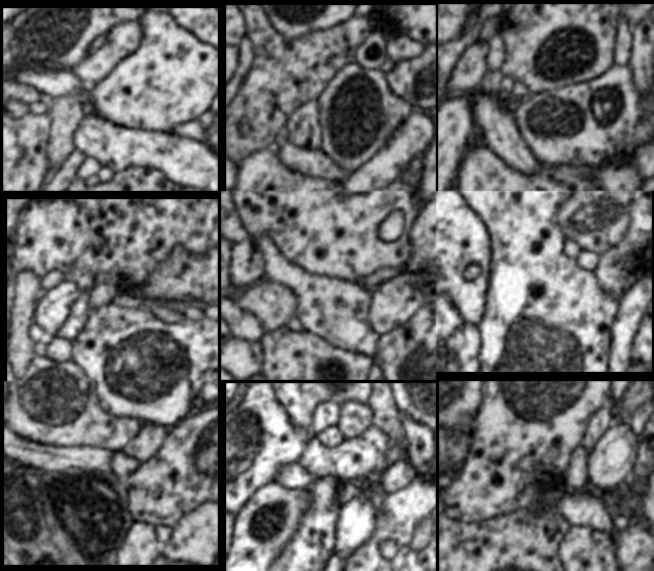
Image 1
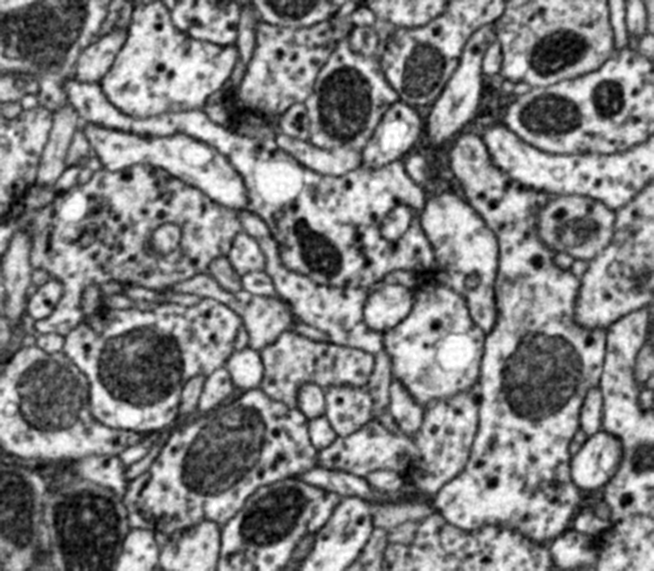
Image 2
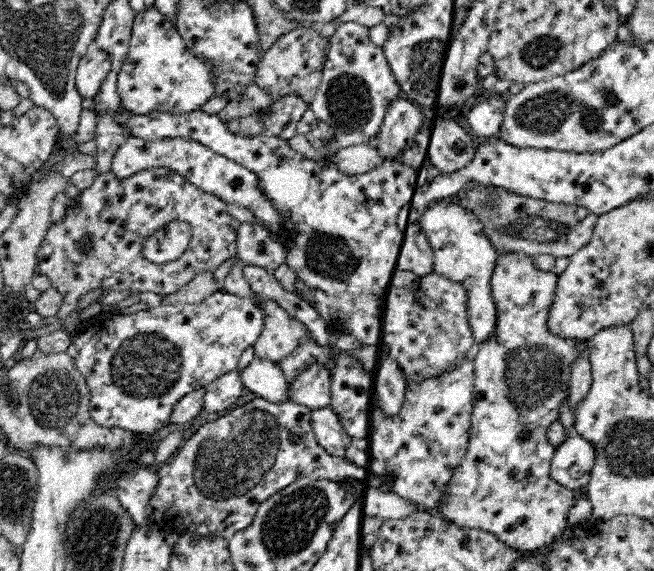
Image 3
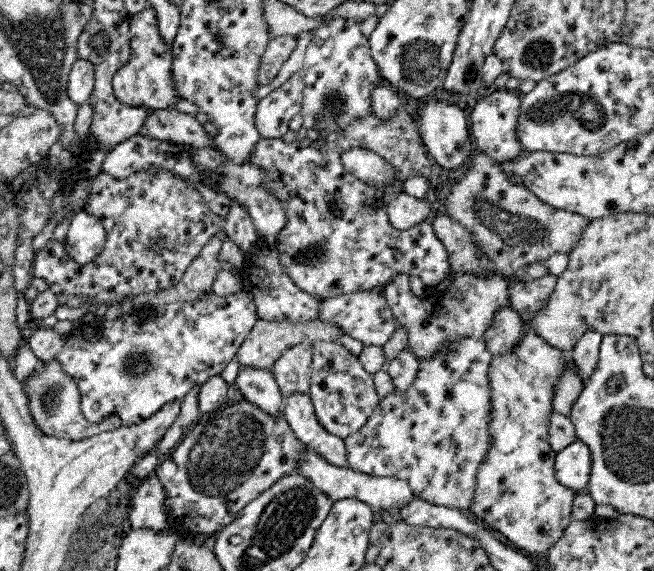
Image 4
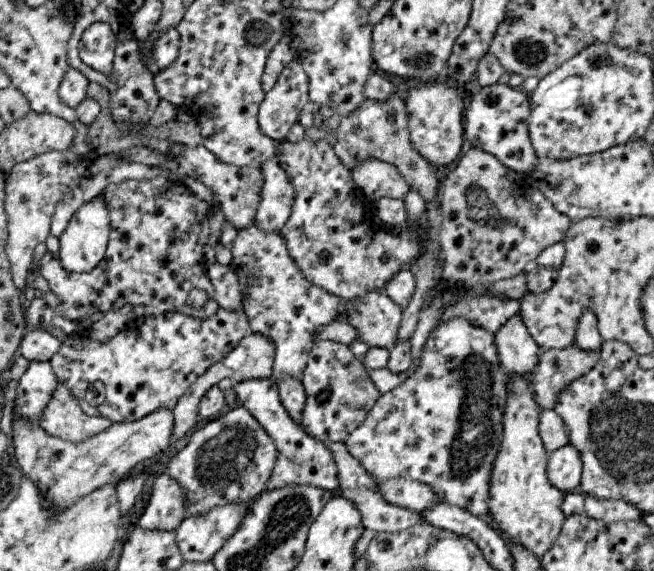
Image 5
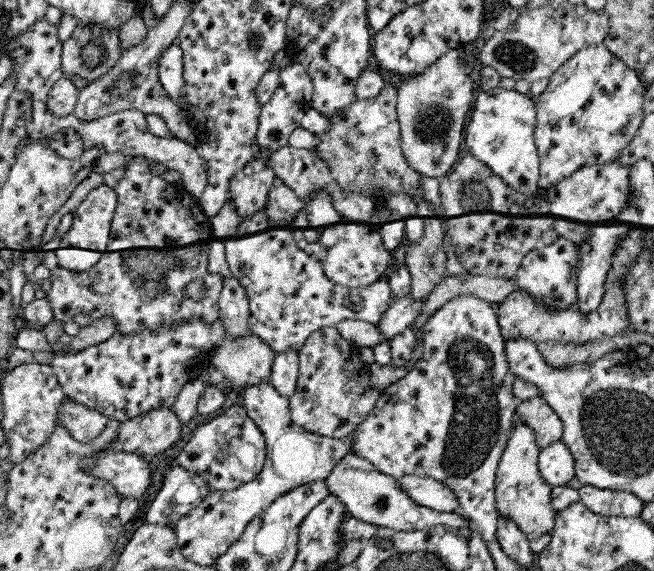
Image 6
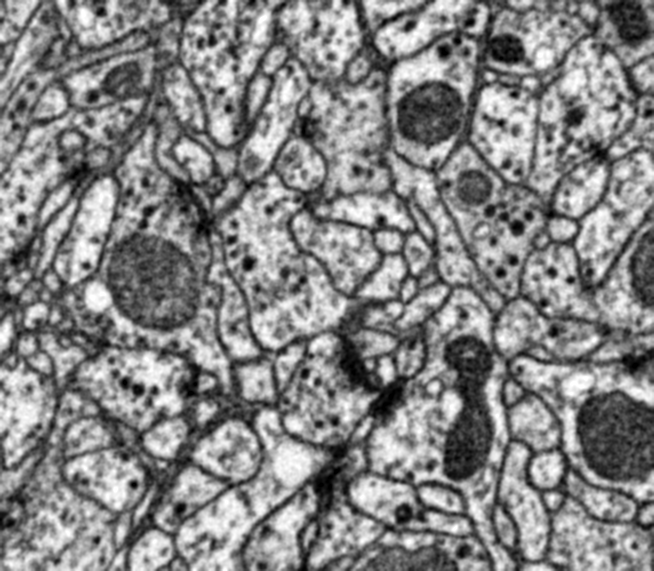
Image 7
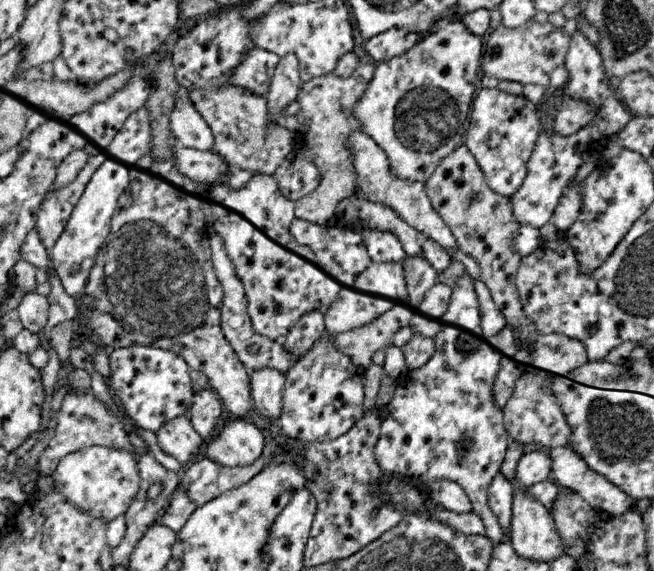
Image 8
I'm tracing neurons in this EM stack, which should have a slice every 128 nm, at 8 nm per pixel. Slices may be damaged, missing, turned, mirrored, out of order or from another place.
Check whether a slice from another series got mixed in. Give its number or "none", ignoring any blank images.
none

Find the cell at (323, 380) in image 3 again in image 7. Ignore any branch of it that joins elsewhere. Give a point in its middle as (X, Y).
(289, 297)

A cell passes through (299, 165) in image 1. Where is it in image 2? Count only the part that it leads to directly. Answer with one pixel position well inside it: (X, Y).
(336, 163)

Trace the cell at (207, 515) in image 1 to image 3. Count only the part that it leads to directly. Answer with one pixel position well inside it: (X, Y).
(203, 561)

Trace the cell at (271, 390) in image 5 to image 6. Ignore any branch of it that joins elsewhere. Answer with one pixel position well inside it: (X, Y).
(293, 457)

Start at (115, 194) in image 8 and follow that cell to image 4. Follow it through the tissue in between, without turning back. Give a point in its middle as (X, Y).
(85, 236)

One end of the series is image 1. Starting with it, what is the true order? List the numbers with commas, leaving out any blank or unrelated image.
1, 2, 3, 4, 5, 6, 7, 8

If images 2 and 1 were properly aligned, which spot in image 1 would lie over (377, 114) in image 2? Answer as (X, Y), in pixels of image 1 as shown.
(384, 119)

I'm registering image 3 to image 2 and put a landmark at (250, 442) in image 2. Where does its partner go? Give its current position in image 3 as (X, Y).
(262, 444)

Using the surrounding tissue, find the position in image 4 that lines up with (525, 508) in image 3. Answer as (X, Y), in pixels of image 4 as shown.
(534, 509)

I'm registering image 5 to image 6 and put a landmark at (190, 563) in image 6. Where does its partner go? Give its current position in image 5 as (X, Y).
(190, 567)

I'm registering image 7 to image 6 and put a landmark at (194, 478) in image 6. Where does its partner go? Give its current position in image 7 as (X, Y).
(194, 483)

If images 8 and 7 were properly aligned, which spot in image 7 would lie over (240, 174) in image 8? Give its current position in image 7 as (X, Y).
(244, 165)

